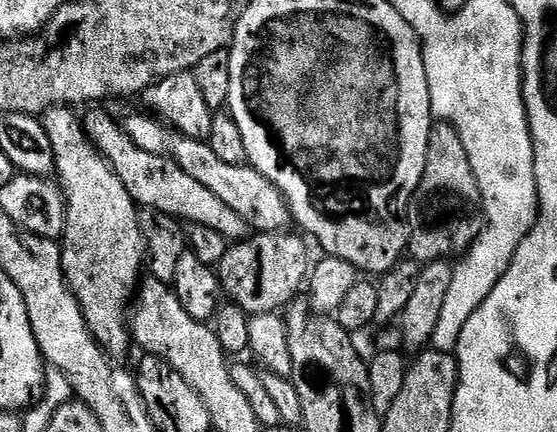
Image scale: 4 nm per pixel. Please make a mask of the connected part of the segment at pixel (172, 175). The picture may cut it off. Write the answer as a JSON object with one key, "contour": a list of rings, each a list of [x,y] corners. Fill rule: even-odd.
{"contour":[[[92,108],[87,115],[83,115],[84,131],[88,133],[88,138],[92,145],[107,158],[108,163],[116,170],[116,175],[126,184],[126,192],[136,201],[137,207],[151,208],[158,212],[166,212],[171,218],[179,218],[185,223],[194,226],[205,226],[214,228],[218,236],[228,239],[229,243],[241,241],[250,234],[250,227],[234,208],[229,208],[210,188],[203,184],[198,184],[198,180],[193,180],[182,172],[182,168],[171,156],[164,154],[146,152],[130,140],[130,136],[125,132],[123,125],[119,121],[115,122],[104,108]]]}

